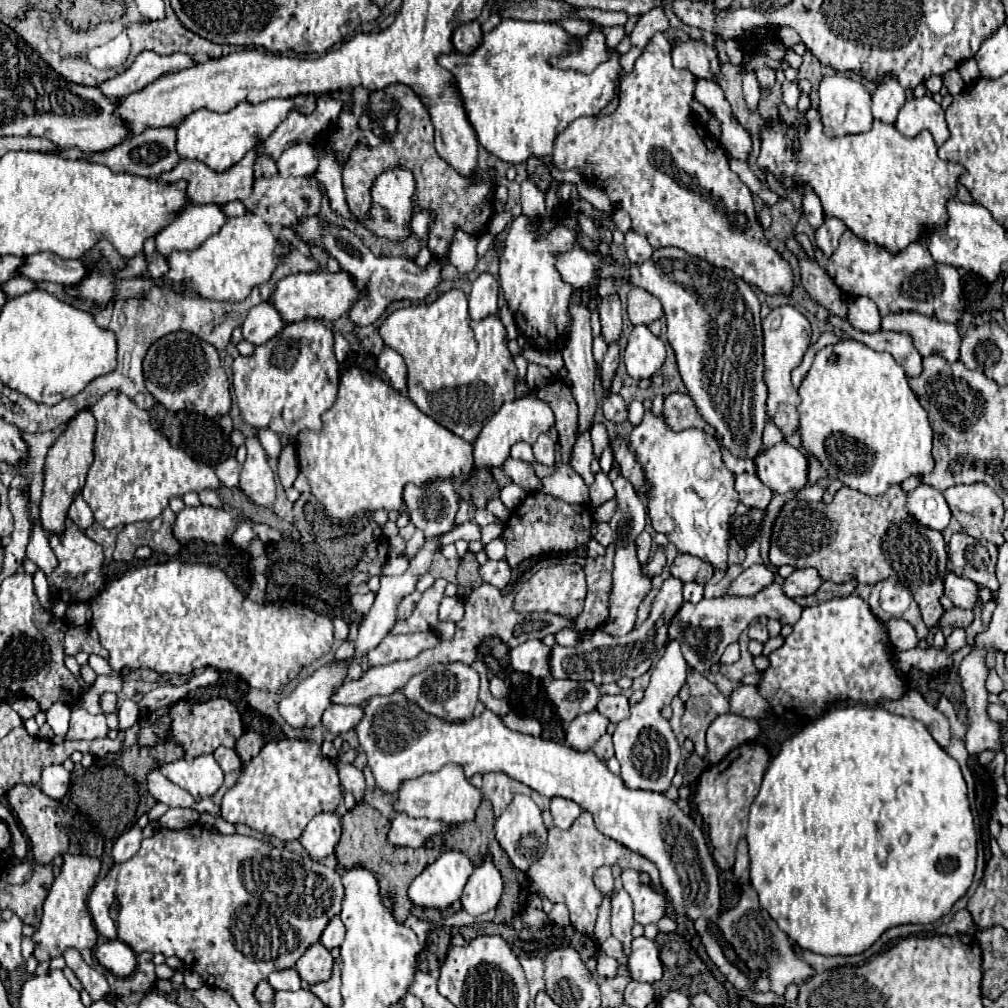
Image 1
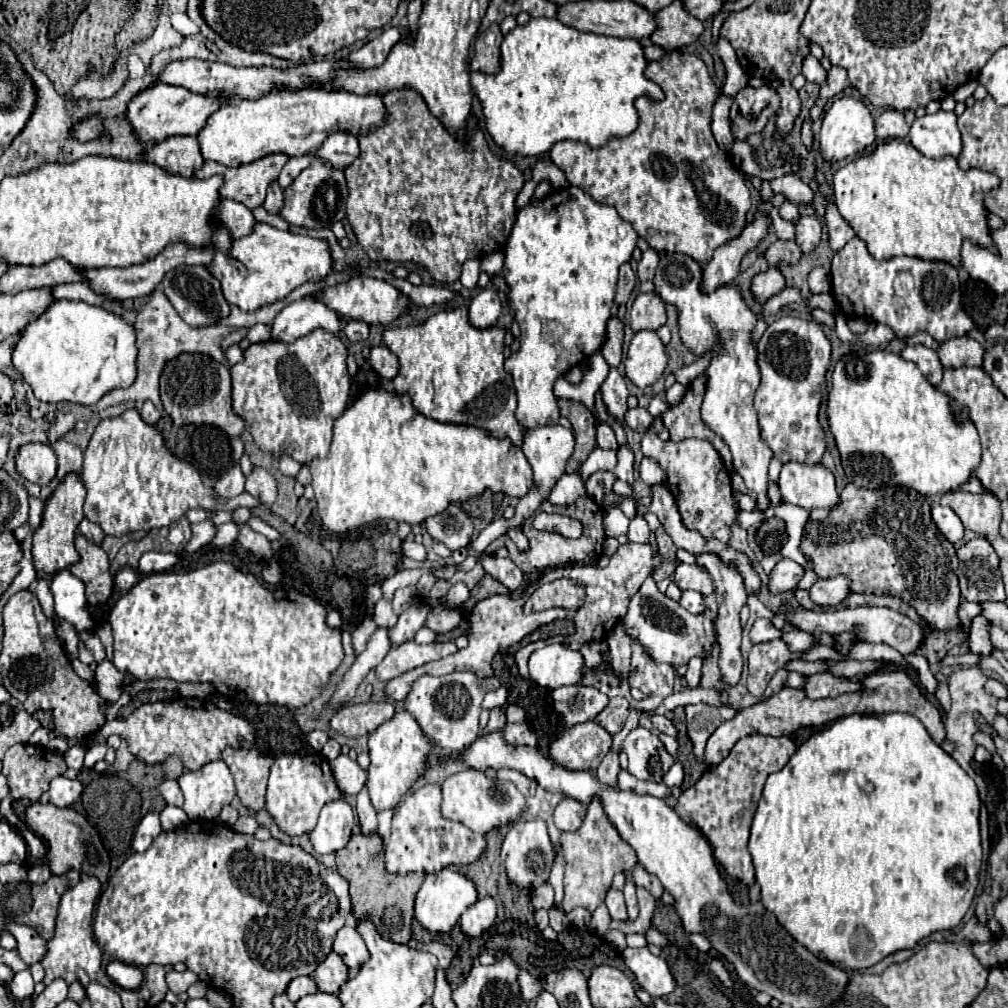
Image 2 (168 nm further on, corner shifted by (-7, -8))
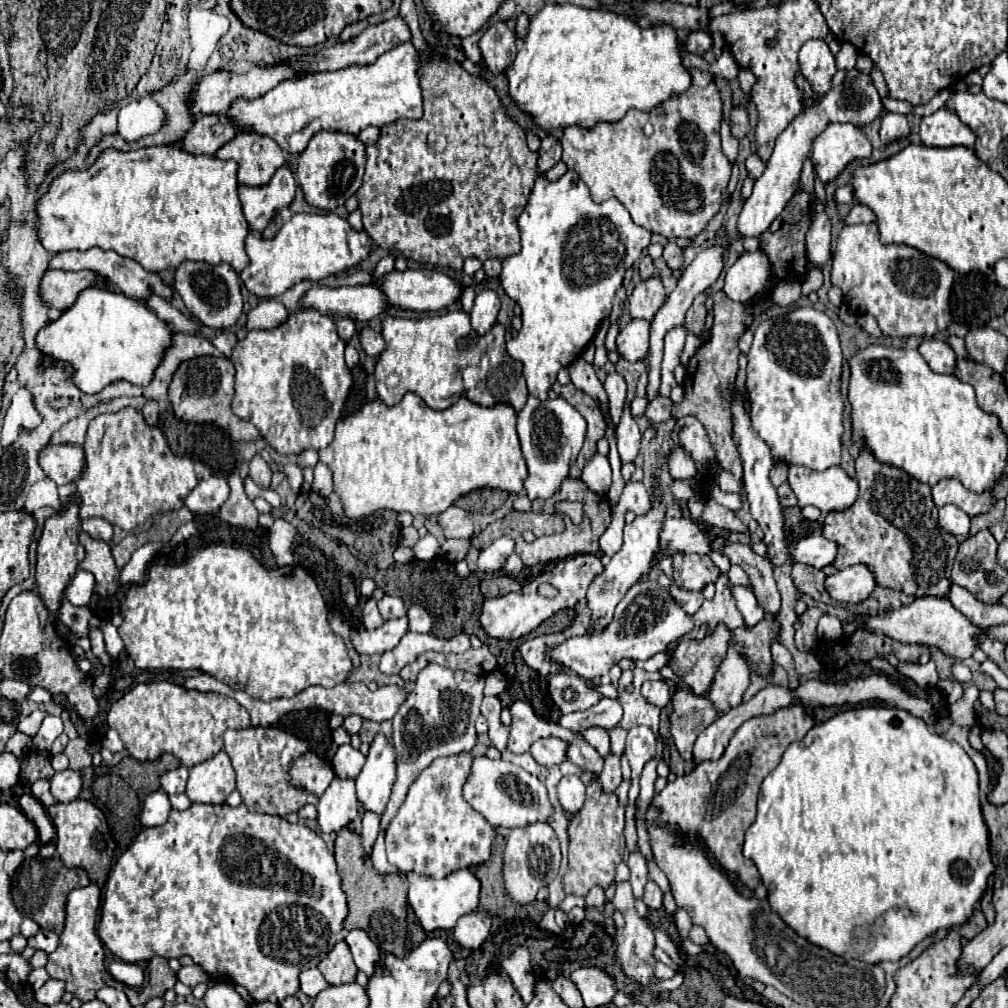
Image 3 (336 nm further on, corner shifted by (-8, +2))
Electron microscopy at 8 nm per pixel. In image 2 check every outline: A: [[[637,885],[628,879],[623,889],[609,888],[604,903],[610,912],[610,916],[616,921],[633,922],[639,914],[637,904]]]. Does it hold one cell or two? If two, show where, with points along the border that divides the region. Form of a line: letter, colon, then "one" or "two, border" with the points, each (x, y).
A: two, border (622, 889), (625, 905), (627, 920)

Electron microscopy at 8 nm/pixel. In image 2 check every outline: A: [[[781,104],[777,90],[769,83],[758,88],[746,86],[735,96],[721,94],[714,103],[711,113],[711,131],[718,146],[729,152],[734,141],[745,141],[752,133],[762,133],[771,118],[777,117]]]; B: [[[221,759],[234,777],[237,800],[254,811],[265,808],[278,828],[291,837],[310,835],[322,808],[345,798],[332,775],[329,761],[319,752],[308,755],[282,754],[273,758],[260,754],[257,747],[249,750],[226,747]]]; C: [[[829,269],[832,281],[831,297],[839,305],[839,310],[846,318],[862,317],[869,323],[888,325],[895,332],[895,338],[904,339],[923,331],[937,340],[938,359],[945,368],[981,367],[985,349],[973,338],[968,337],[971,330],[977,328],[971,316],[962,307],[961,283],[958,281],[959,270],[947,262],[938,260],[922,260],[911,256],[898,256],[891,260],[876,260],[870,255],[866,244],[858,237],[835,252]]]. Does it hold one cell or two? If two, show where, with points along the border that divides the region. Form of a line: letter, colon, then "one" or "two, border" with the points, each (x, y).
A: two, border (735, 96), (728, 112), (731, 135), (735, 139)
B: two, border (274, 758), (269, 767), (266, 780), (264, 792), (265, 807)
C: two, border (966, 335), (950, 337), (939, 343)

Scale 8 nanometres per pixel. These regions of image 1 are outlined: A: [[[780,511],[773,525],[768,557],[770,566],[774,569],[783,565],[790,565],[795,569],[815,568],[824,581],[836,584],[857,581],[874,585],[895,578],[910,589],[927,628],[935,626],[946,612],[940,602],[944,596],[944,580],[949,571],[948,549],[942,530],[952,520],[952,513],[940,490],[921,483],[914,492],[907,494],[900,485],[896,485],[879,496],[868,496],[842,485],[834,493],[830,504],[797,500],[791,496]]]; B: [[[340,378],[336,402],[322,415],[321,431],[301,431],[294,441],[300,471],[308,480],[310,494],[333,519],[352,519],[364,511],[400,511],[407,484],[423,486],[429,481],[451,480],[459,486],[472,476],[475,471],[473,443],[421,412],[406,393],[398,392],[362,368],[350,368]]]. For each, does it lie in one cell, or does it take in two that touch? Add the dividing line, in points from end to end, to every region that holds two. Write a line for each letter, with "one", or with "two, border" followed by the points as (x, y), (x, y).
A: two, border (908, 494), (906, 496), (906, 509), (922, 525), (941, 532)
B: one

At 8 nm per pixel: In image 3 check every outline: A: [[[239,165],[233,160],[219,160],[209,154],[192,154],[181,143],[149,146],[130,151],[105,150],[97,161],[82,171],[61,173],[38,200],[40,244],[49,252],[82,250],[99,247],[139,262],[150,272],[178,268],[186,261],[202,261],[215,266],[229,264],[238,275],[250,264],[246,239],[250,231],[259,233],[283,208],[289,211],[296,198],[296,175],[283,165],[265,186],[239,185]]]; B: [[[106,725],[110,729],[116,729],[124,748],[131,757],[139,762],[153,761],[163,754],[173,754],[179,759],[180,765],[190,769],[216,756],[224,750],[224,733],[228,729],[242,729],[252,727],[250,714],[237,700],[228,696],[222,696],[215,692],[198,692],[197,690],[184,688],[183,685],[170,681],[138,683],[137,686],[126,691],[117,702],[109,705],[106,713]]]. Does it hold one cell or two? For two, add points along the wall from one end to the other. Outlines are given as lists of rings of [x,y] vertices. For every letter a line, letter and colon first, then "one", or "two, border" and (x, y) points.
A: two, border (240, 185), (237, 188), (237, 194), (242, 212), (246, 222), (253, 229)
B: one

